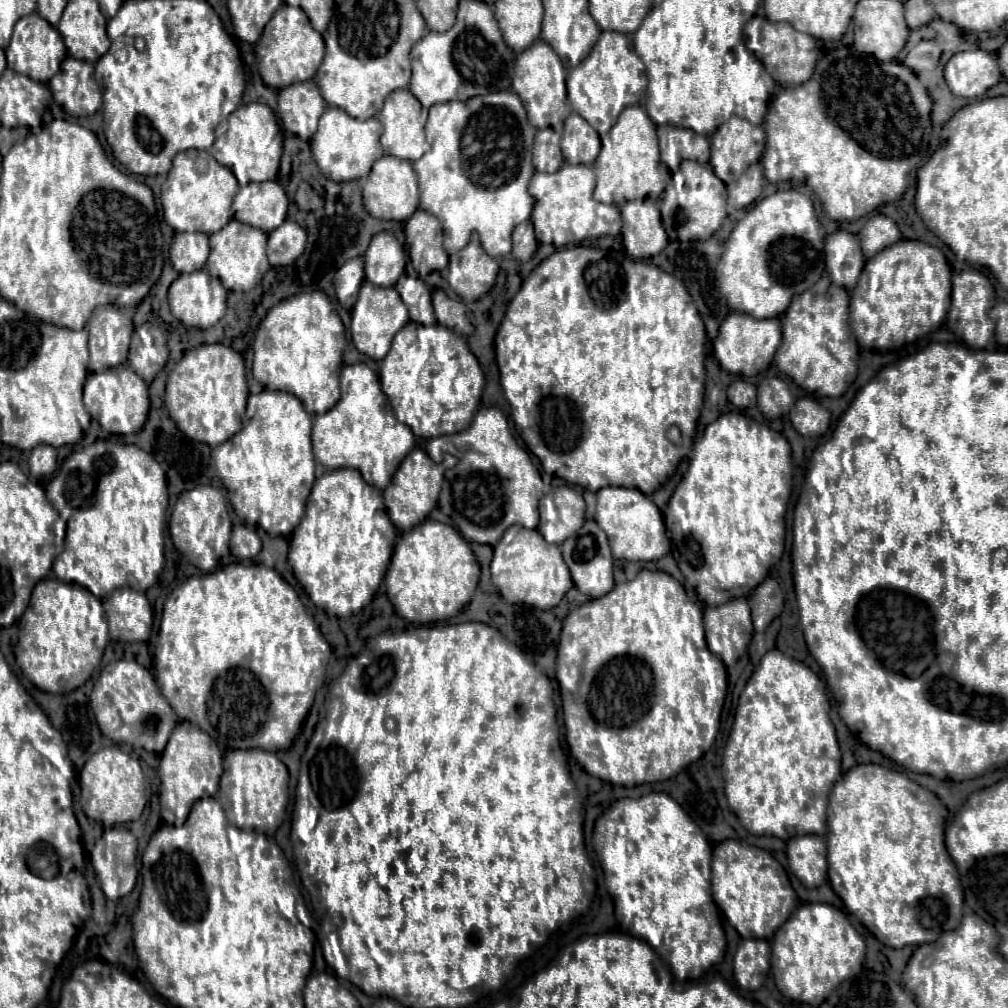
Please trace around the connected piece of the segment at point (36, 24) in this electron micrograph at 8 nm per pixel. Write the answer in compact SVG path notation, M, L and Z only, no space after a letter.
M38 12L20 18L14 28L10 46L6 48L8 68L16 70L18 74L28 74L28 78L36 82L48 82L60 70L61 63L66 57L66 47L58 33L54 26L38 16Z

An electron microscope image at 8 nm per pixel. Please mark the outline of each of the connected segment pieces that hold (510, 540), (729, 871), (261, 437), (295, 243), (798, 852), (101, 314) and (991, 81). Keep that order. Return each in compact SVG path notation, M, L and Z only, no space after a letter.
M510 526L502 540L494 546L494 558L490 564L492 582L500 590L502 598L510 604L528 604L538 610L548 610L558 606L564 594L574 586L568 574L568 566L562 560L560 548L548 544L538 530L528 530L524 526Z
M724 840L714 848L712 894L726 920L742 938L770 940L776 928L780 928L796 908L796 894L780 862L770 852L740 844L736 840Z
M264 390L254 396L256 400L256 414L246 422L246 426L232 436L230 440L222 442L212 450L212 466L216 476L228 490L228 500L234 506L234 512L246 524L266 530L270 536L284 536L288 538L294 528L300 524L304 516L306 498L314 484L314 454L310 444L310 428L312 420L310 414L304 410L302 402L288 392L272 392Z
M286 220L268 238L268 260L272 266L286 266L294 262L306 246L306 230L296 222Z
M796 836L788 842L788 866L798 880L816 888L826 882L826 840L822 836Z
M98 306L86 326L90 332L90 370L104 372L126 362L130 336L134 332L132 316L116 306Z
M974 50L954 54L944 68L944 78L952 94L962 98L978 98L1000 82L1002 72L992 54Z

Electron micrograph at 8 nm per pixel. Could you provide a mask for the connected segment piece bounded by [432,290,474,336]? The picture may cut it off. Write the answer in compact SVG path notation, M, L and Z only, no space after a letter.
M434 290L432 294L432 302L434 302L434 312L436 312L436 320L442 326L448 326L452 330L458 330L458 334L468 336L472 334L474 326L470 324L470 320L466 318L466 306L458 300L452 300L444 294L444 290Z

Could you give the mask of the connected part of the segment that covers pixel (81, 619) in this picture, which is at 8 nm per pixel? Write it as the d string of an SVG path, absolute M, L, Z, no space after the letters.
M46 578L36 584L30 606L20 618L16 662L24 676L40 690L72 692L92 676L108 642L108 622L102 601L82 586Z

